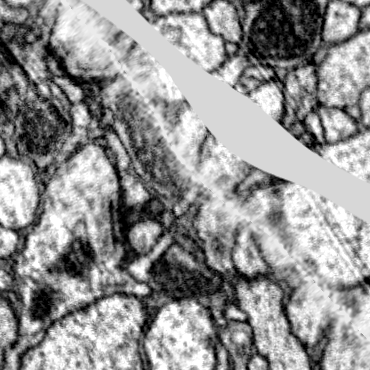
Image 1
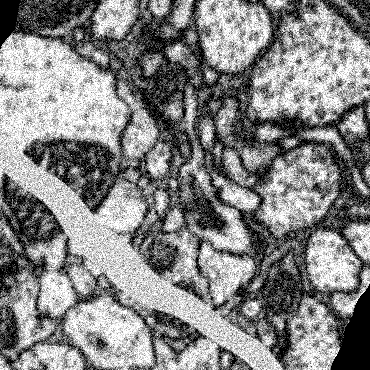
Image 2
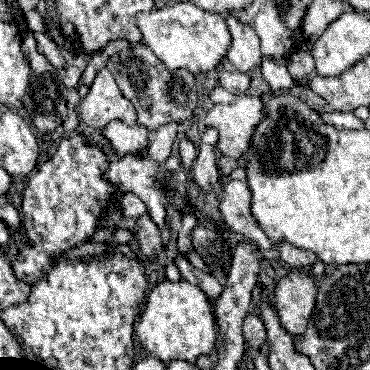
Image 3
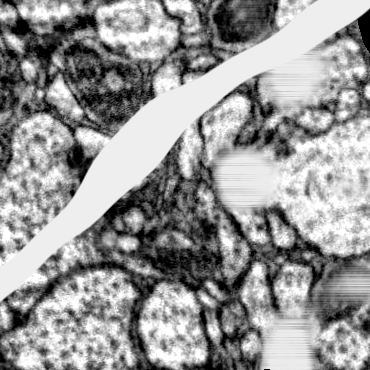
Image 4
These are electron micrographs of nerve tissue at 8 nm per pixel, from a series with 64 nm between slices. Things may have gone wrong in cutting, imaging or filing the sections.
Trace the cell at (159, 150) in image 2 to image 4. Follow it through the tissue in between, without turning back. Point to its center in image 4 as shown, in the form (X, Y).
(166, 83)

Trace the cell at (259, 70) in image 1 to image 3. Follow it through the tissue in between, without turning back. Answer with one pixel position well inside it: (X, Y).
(237, 83)

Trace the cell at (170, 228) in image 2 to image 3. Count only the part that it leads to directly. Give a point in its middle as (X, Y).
(133, 173)

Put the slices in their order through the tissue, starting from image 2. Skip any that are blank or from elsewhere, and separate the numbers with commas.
2, 3, 4, 1

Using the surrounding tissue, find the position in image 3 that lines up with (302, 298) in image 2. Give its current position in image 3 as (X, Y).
(22, 100)

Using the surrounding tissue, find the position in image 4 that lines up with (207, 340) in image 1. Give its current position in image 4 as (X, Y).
(199, 322)

